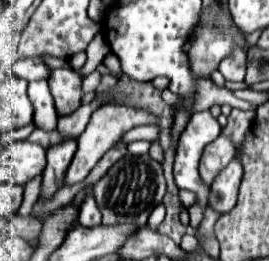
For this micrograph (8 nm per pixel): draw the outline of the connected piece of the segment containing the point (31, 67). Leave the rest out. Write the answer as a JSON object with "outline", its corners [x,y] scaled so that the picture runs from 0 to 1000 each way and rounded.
{"outline":[[[82,222],[59,238],[59,291],[97,307],[149,307],[178,299],[186,268],[156,245],[149,222]]]}

